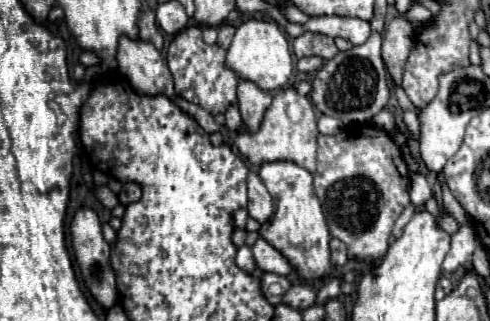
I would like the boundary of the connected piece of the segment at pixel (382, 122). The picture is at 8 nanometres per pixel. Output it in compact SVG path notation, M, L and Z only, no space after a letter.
M389 111L377 113L377 117L373 117L373 123L375 123L375 127L379 127L381 131L387 131L387 133L391 133L395 129L395 121Z

